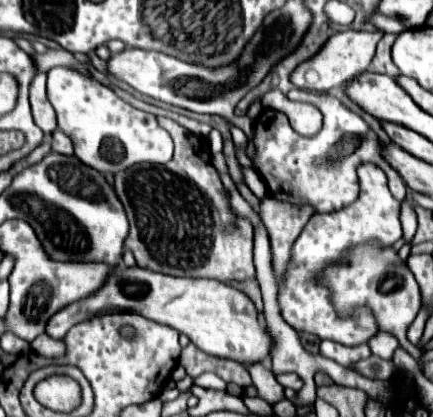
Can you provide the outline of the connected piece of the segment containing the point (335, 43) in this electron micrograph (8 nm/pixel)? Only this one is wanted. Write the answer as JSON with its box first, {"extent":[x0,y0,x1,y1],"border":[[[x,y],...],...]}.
{"extent":[290,29,385,91],"border":[[[348,29],[344,33],[336,33],[326,41],[326,45],[320,49],[318,55],[314,55],[306,63],[302,63],[290,75],[290,81],[298,89],[308,89],[308,91],[328,91],[332,87],[346,87],[352,79],[356,79],[358,75],[368,71],[368,65],[376,51],[376,43],[384,34],[385,32],[382,30],[368,33],[368,31],[352,31],[352,29]]]}

